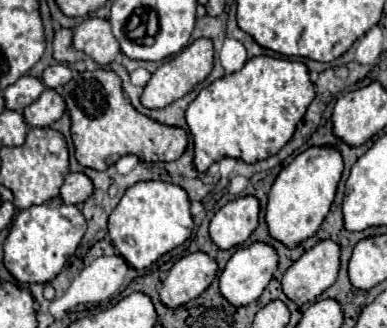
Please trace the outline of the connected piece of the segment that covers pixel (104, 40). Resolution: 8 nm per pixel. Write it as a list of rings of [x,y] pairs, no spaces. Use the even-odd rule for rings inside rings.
[[[86,18],[74,28],[74,48],[86,52],[100,66],[108,66],[120,52],[120,42],[106,18]]]

